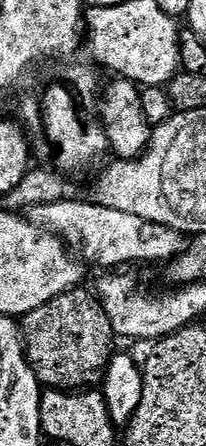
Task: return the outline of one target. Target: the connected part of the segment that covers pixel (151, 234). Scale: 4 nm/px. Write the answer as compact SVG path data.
M66 199L50 205L36 206L35 214L37 213L38 217L36 220L56 233L66 246L74 250L81 249L80 256L86 262L94 261L97 265L113 265L109 267L133 267L129 265L135 264L136 261L163 261L165 259L167 261L182 252L182 234L175 232L171 227L144 221L139 219L139 215L127 215L123 211L94 205L89 199L73 200Z

